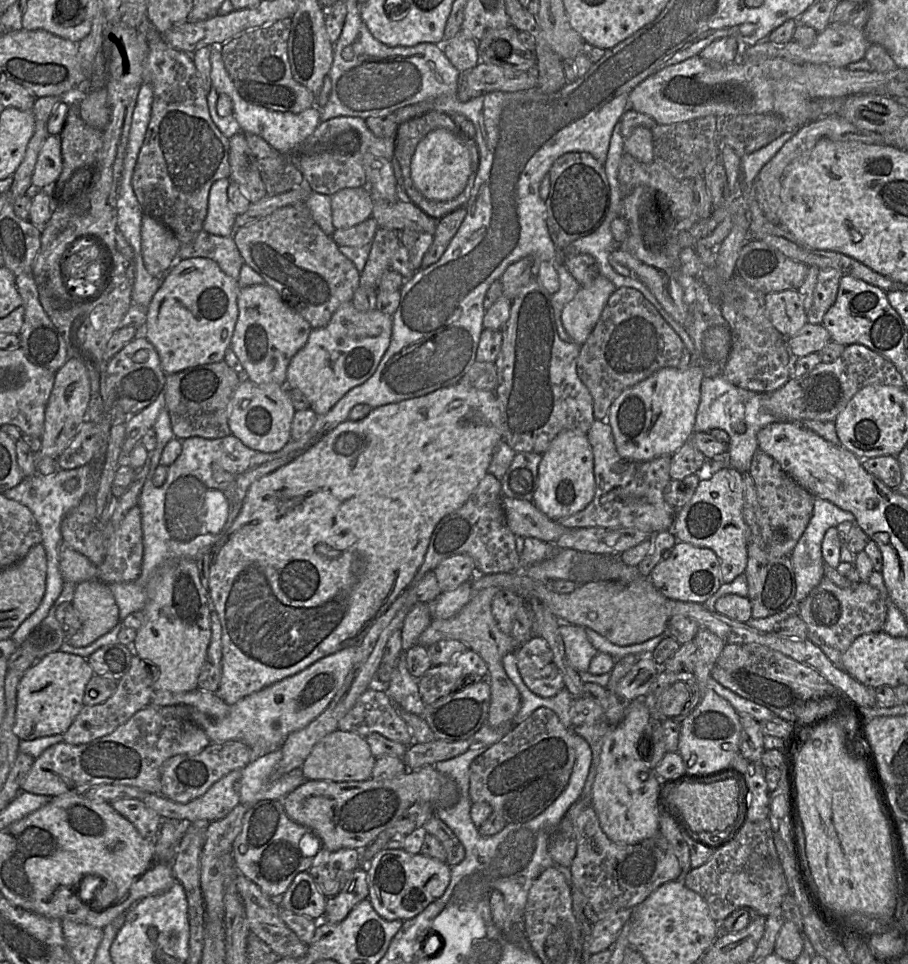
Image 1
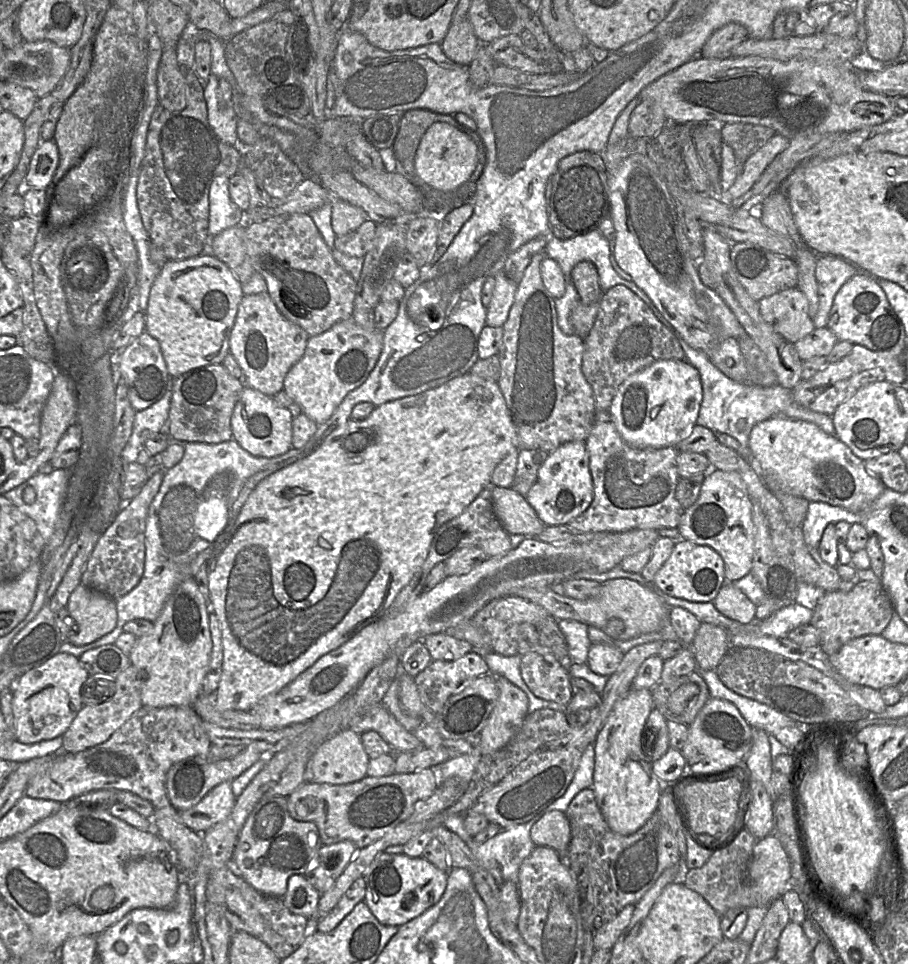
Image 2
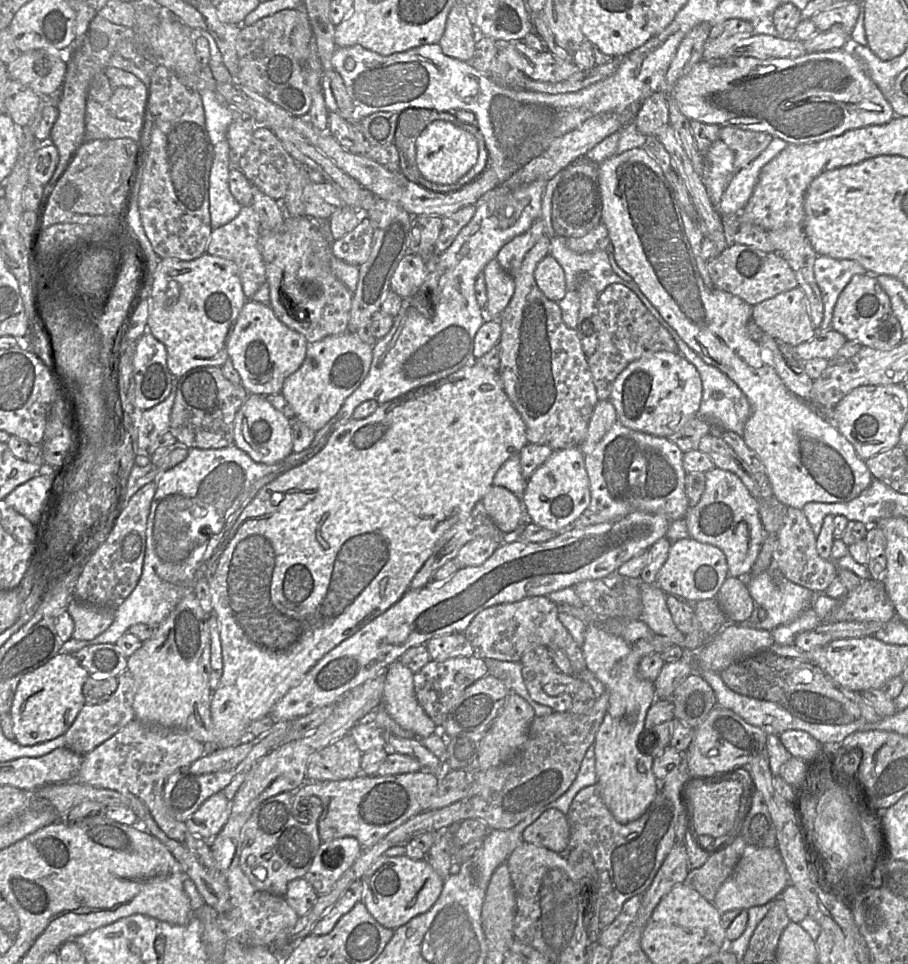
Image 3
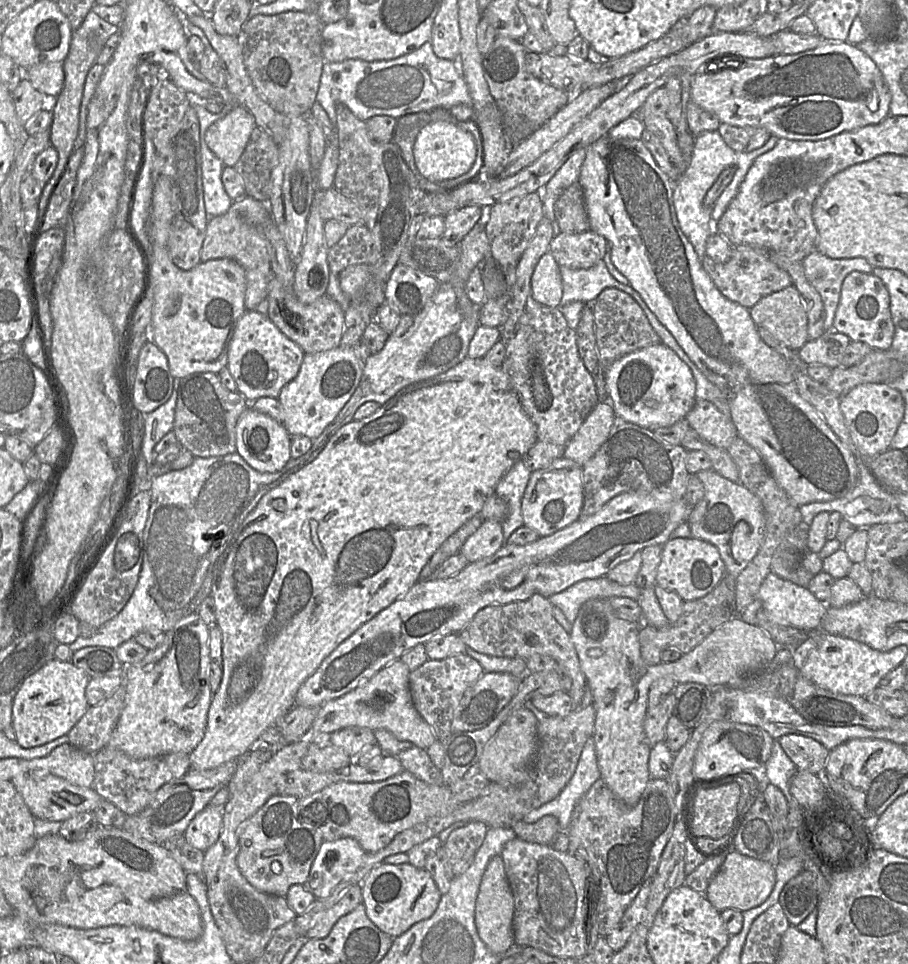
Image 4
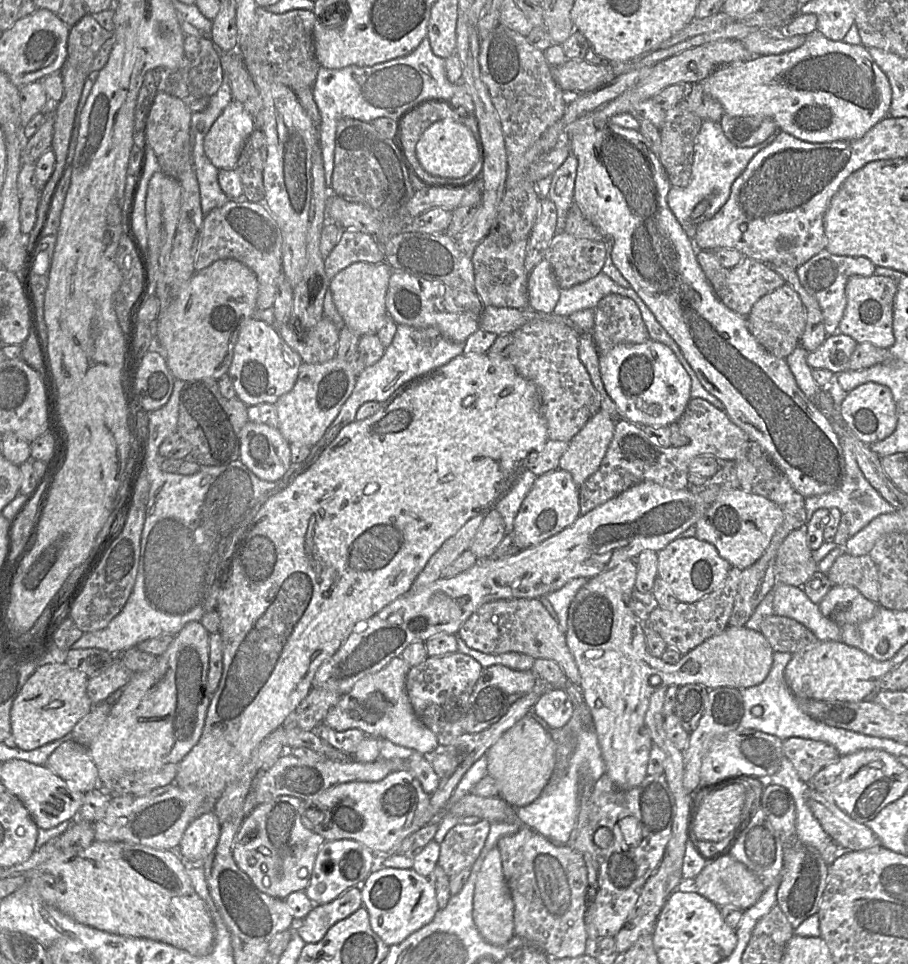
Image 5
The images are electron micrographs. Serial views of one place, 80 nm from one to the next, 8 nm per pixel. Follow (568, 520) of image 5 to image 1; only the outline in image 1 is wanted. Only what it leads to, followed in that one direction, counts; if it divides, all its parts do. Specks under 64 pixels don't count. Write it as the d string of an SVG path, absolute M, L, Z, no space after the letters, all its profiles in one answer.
M573 430L560 432L542 453L532 502L550 519L557 521L584 509L594 493L594 456L587 434Z

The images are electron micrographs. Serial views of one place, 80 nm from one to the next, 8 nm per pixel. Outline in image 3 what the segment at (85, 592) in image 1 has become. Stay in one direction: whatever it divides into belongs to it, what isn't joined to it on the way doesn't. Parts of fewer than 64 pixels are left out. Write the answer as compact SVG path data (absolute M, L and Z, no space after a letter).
M71 599L67 611L74 621L72 638L92 640L106 631L114 621L116 609L107 609Z

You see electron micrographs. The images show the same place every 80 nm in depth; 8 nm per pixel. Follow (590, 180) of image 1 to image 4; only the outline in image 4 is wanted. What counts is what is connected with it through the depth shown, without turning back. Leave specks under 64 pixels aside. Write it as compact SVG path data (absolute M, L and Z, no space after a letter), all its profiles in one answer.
M577 182L569 186L555 203L559 232L582 233L590 229L584 192Z

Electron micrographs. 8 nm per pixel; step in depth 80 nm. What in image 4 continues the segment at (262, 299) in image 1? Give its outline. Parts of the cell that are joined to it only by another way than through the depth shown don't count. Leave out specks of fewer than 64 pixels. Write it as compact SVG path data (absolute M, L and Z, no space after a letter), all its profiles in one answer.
M246 310L237 322L230 341L227 367L238 392L248 402L254 402L260 397L277 398L281 389L297 376L304 355L303 349L284 335L268 315Z

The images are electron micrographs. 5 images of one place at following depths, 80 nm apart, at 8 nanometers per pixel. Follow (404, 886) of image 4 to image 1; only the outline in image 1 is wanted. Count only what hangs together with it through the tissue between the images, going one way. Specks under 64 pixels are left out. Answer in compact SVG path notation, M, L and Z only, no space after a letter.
M383 849L366 866L368 899L379 916L385 920L408 920L420 914L440 898L450 883L450 866L446 862L412 854L404 849Z

